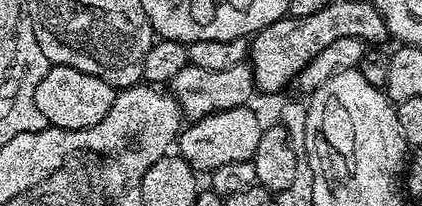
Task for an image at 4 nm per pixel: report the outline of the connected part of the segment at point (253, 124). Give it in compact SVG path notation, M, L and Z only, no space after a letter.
M252 106L236 107L192 120L182 130L175 144L176 150L198 173L212 173L219 169L219 165L252 159L255 149L259 149L259 137L263 130L263 122L253 110Z

